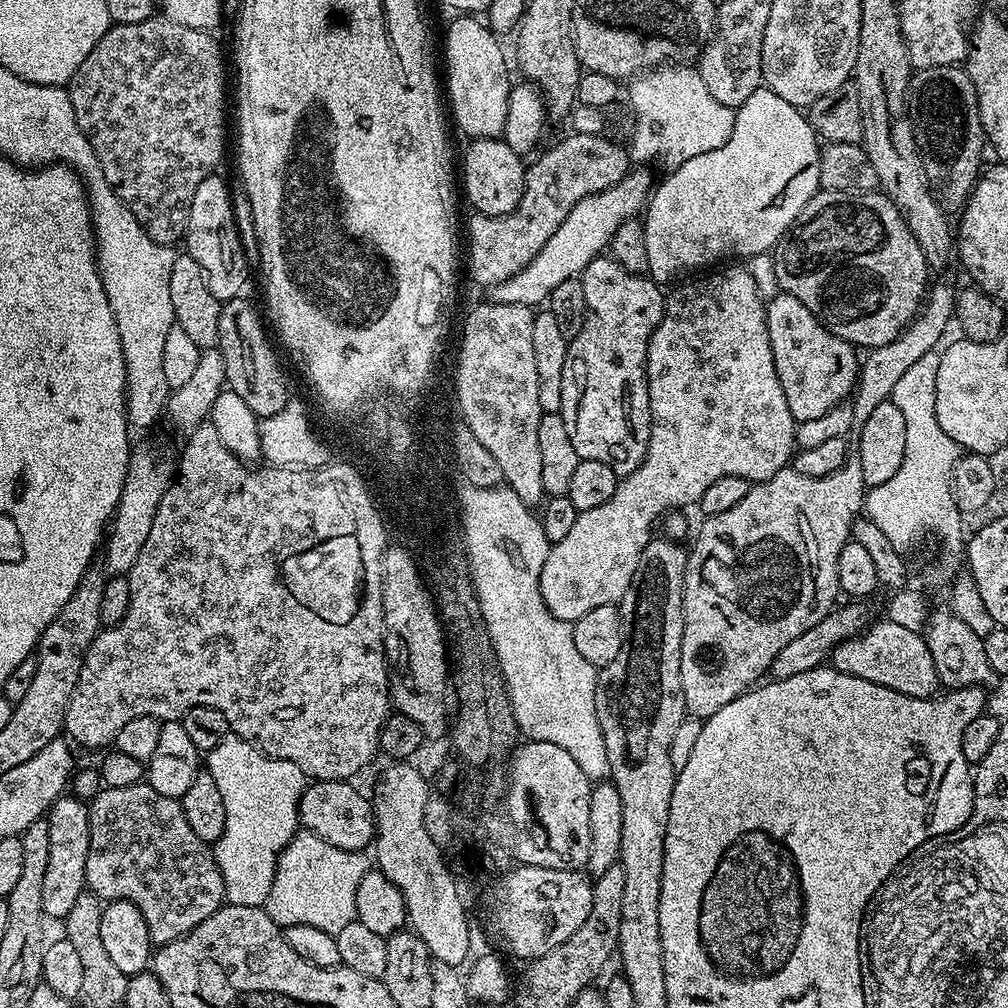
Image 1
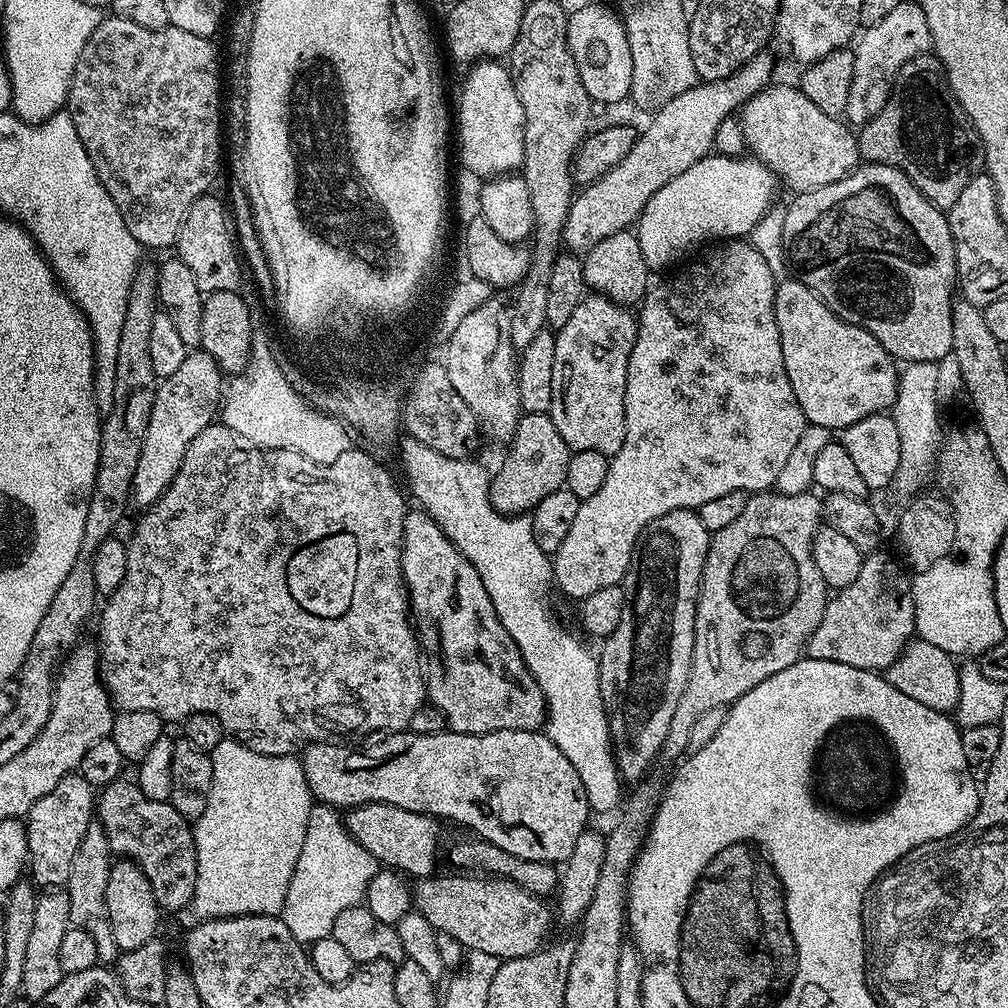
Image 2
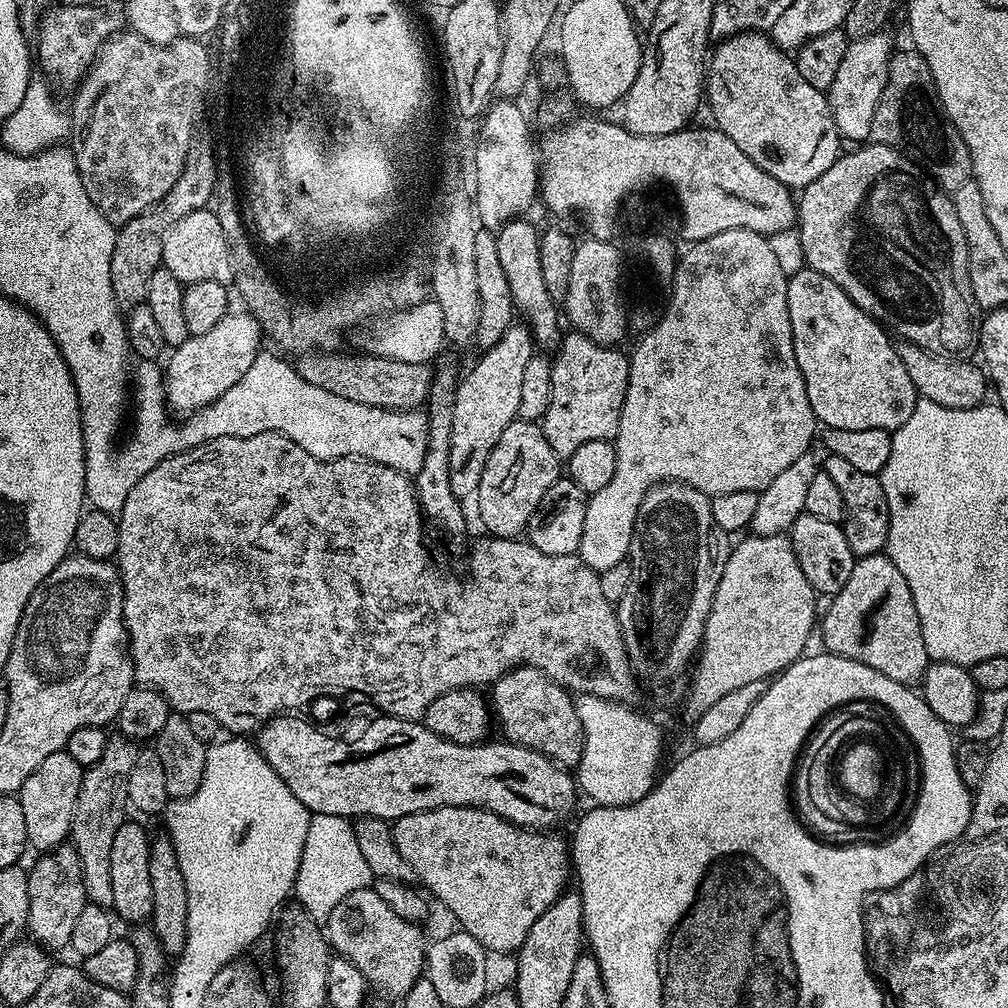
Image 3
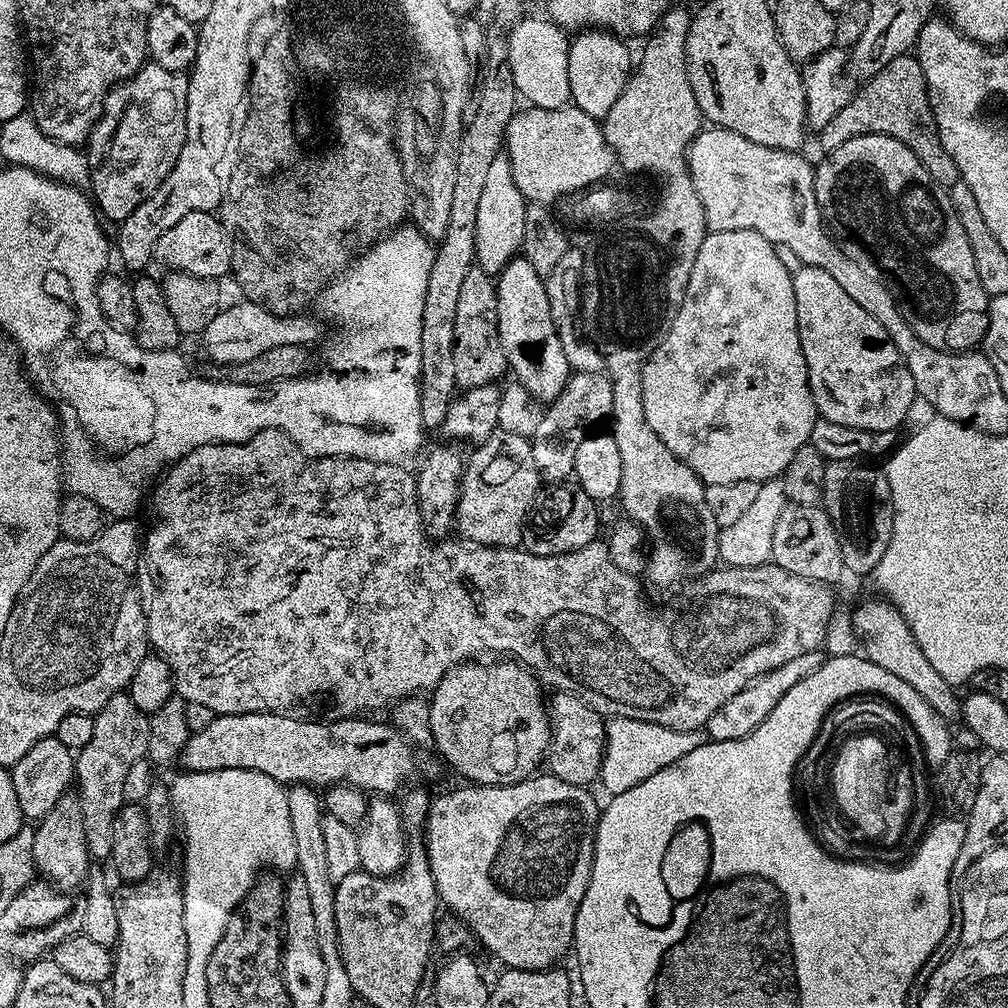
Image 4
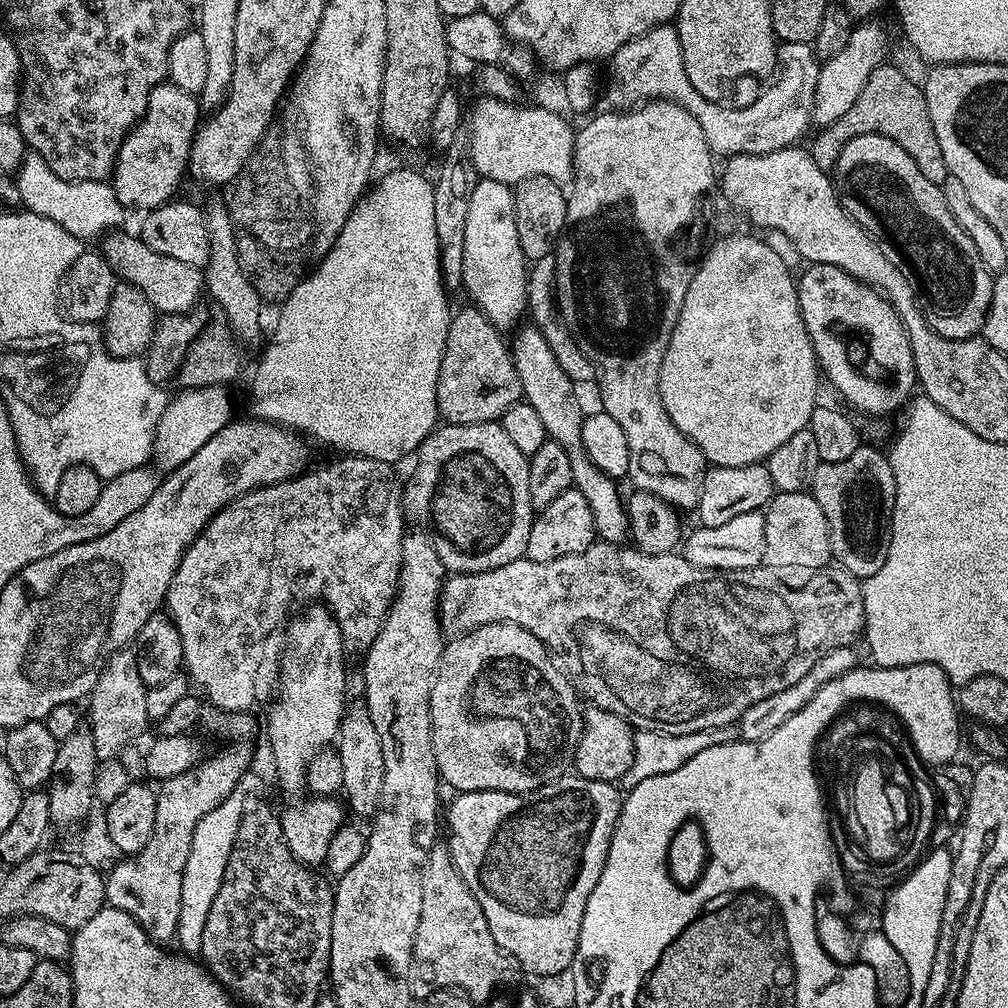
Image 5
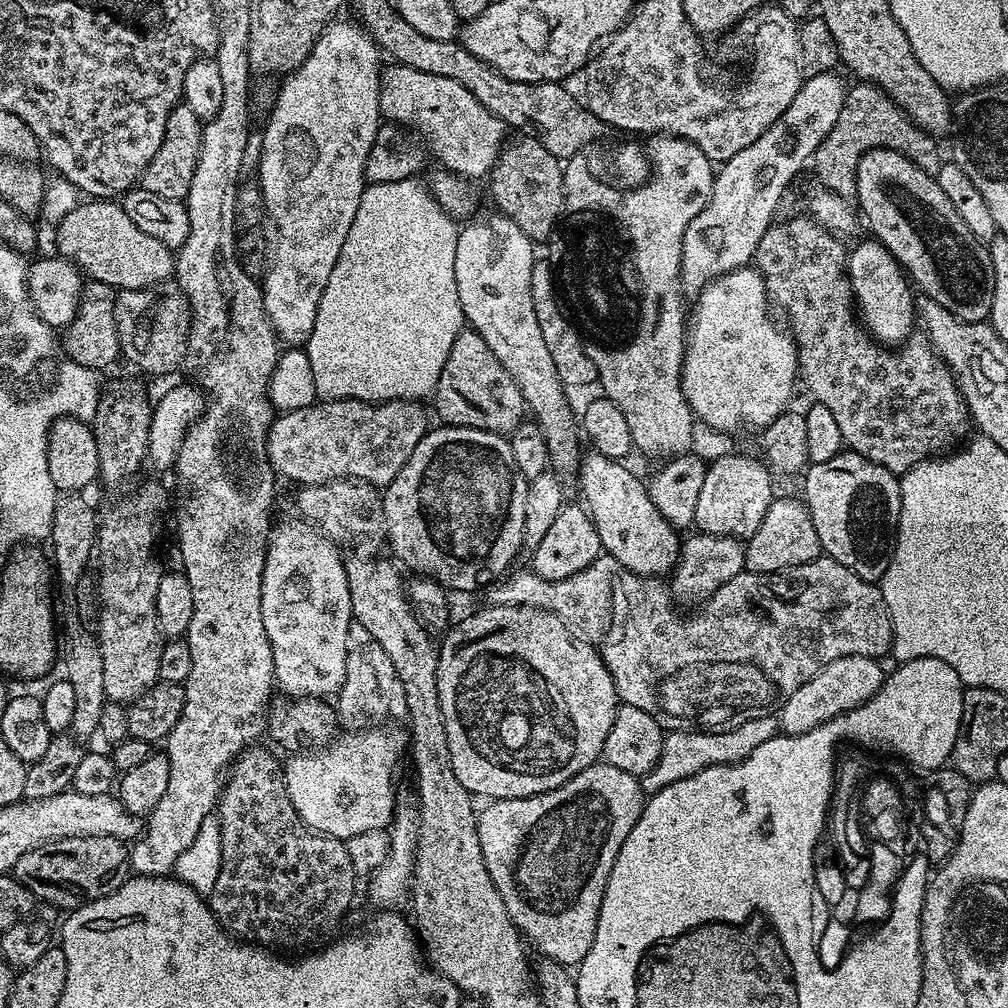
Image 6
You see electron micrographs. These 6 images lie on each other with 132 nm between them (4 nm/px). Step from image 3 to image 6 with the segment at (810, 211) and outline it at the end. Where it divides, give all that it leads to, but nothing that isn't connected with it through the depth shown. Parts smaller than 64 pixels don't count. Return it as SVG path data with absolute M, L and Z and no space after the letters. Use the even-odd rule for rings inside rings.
M875 148L860 156L854 200L863 223L865 220L872 231L869 233L890 250L923 295L950 310L957 320L987 321L994 294L990 254L985 241L974 238L966 222L958 218L936 177L894 150Z

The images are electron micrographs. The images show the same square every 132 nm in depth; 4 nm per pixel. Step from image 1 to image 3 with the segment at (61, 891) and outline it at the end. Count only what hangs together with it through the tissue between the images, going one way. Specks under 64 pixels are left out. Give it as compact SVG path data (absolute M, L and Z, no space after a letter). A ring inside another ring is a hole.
M62 751L50 754L50 758L45 758L42 761L42 766L38 766L38 770L34 770L34 774L30 774L30 778L26 778L26 782L22 782L18 793L18 799L22 806L22 818L26 818L28 843L33 849L37 848L37 853L50 852L69 839L72 831L74 806L78 802L78 790L82 786L83 777L84 769L81 768L80 764L74 762L74 758L70 758L68 752Z

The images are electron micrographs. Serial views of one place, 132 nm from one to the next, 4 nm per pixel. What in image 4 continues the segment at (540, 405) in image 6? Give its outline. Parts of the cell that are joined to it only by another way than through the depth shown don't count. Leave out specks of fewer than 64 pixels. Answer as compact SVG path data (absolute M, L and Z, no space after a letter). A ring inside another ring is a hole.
M507 155L494 158L478 201L478 222L474 230L475 263L489 274L499 274L523 249L522 234L529 205L512 177Z

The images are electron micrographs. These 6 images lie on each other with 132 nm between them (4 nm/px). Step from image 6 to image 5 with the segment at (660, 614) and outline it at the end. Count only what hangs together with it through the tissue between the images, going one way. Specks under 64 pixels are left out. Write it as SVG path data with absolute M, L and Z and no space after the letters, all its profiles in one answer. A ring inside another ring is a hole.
M593 542L586 550L582 550L578 554L570 554L566 558L558 558L549 564L534 562L525 558L510 562L506 566L498 566L489 572L462 572L449 575L445 579L444 590L440 594L440 627L448 634L463 634L473 632L474 629L483 624L517 624L522 626L526 630L530 630L530 634L534 634L534 638L547 644L553 653L559 654L561 652L566 659L580 664L579 691L585 697L588 695L592 699L589 701L595 707L610 710L625 718L637 716L640 720L649 720L652 723L649 725L655 726L661 732L669 732L670 734L694 734L698 730L727 728L735 725L739 721L740 715L746 710L750 710L750 706L754 706L754 702L762 702L762 698L770 698L770 694L778 694L778 690L786 690L786 686L794 686L794 682L798 682L798 678L803 678L809 672L810 666L814 666L814 662L819 656L835 648L855 645L857 643L855 640L859 641L863 637L864 603L860 589L861 581L839 566L832 566L832 626L812 626L812 634L814 634L812 652L806 652L806 648L800 648L800 656L798 656L798 652L792 648L790 650L786 650L786 648L774 650L774 646L776 646L774 642L760 640L760 634L756 634L756 632L746 634L746 622L742 626L740 620L732 620L730 608L736 608L734 606L734 602L736 602L734 600L734 596L736 596L734 594L736 592L734 582L746 580L746 574L744 574L744 578L738 576L738 568L726 570L726 574L730 574L726 576L726 580L716 580L716 574L704 574L702 566L694 566L679 551L646 554L632 546L624 547L620 544ZM604 628L609 628L610 631L625 636L630 643L637 644L644 652L631 652L628 648L604 648Z

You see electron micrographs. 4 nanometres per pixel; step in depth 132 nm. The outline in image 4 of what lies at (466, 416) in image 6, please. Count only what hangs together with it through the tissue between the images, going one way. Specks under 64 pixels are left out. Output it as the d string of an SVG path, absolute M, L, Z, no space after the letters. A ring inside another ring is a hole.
M479 266L468 269L458 293L454 317L454 378L461 389L496 384L509 371L508 359L498 338L498 298L496 282Z

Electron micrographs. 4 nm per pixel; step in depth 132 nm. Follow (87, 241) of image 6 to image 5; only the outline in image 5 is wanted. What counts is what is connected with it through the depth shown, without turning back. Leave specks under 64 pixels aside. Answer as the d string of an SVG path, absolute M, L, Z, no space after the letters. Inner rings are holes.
M113 230L103 237L102 255L105 262L116 273L121 281L138 286L146 298L156 308L157 313L164 316L180 316L190 312L201 303L200 292L205 291L204 273L201 269L190 266L186 262L178 262L178 258L166 258L166 254L158 254L158 250L150 250L139 235L127 236L124 230Z

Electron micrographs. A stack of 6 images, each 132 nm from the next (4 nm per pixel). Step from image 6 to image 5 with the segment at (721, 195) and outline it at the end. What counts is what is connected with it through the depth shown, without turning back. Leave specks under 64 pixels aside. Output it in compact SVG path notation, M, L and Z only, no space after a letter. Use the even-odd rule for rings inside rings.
M860 22L853 27L850 38L838 54L827 57L820 65L818 86L814 90L814 106L812 107L812 124L823 126L830 122L838 122L854 101L858 94L862 94L862 86L866 86L866 78L874 74L879 64L885 63L888 52L888 32L876 22Z

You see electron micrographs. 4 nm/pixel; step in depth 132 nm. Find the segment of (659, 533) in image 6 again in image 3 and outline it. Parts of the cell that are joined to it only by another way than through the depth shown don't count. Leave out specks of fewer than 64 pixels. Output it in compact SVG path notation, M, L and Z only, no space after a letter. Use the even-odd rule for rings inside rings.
M517 218L506 222L495 229L498 259L502 262L502 270L506 273L506 282L510 282L510 294L513 305L526 318L532 330L532 339L537 345L548 344L557 339L556 331L560 328L561 317L558 315L557 301L550 298L546 290L546 282L542 279L542 258L540 257L540 232L528 221L528 218Z

